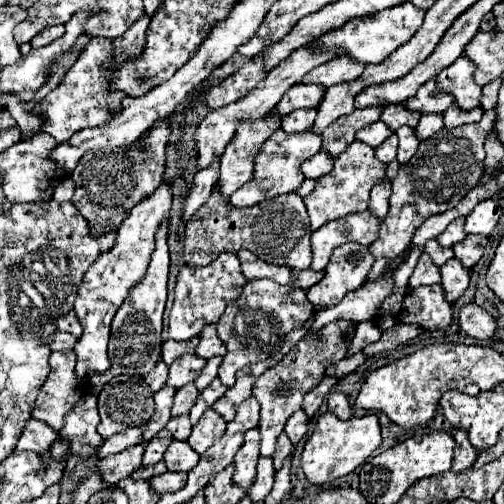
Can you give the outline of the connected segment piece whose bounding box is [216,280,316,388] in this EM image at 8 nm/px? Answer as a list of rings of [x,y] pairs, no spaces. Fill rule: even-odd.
[[[250,280],[244,286],[242,296],[228,304],[224,316],[220,318],[218,336],[226,344],[228,354],[224,356],[218,378],[226,388],[234,386],[234,374],[250,364],[262,362],[268,356],[274,356],[284,342],[284,336],[296,328],[300,328],[312,314],[314,306],[308,302],[304,290],[294,290],[292,286],[280,286],[272,280]]]

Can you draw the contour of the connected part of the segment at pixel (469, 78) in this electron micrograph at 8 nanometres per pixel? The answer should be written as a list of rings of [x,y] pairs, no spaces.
[[[460,56],[456,64],[444,68],[444,72],[436,76],[438,88],[442,92],[452,94],[456,104],[462,110],[474,110],[480,106],[482,88],[478,88],[478,84],[474,82],[474,70],[476,66],[472,64],[472,60],[468,60],[466,56]]]

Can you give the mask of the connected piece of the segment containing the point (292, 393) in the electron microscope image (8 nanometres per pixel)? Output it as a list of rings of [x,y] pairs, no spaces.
[[[336,320],[330,322],[328,326],[324,326],[322,330],[318,330],[322,334],[316,336],[306,336],[302,338],[286,356],[284,360],[280,360],[276,366],[268,368],[254,384],[254,396],[260,402],[262,410],[260,410],[260,436],[262,436],[262,444],[260,444],[260,456],[270,458],[274,454],[276,448],[276,438],[278,434],[284,430],[286,420],[300,410],[302,406],[302,396],[306,392],[310,392],[312,386],[316,386],[322,378],[324,378],[324,368],[328,364],[334,364],[338,360],[344,358],[346,348],[356,332],[354,324],[348,324],[346,320]]]

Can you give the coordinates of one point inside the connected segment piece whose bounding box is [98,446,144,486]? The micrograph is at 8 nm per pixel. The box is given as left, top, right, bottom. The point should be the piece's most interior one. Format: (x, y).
(114, 468)

